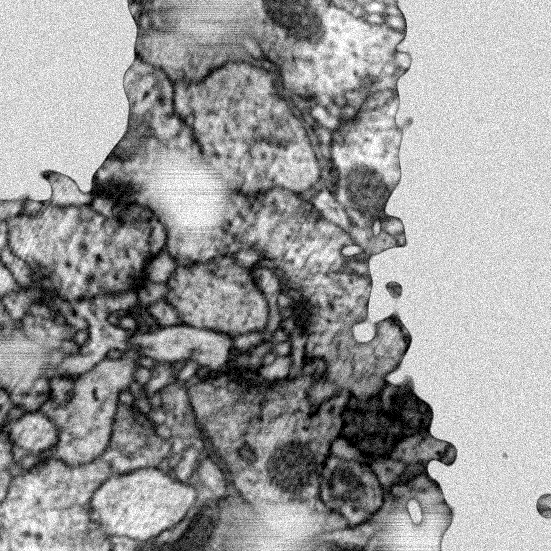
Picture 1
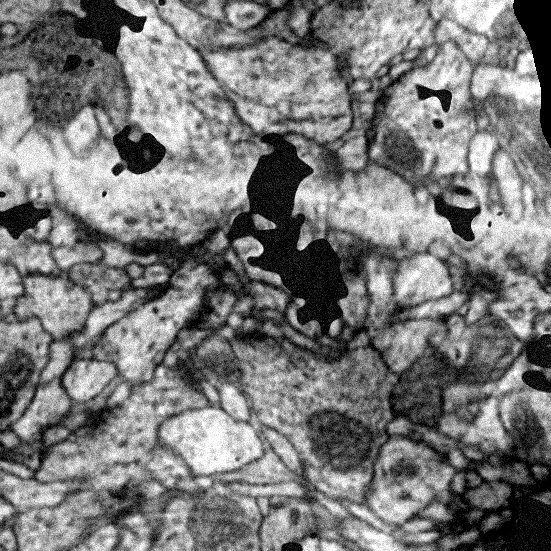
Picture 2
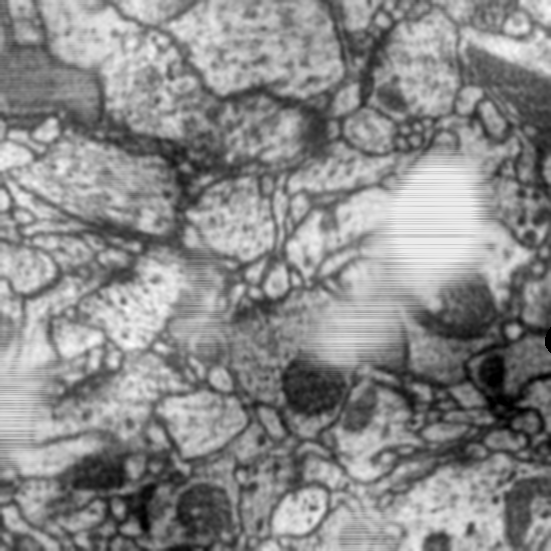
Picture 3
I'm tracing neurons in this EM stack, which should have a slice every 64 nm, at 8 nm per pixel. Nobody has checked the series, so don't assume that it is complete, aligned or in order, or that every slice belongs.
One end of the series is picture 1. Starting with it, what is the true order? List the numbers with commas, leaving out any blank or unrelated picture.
1, 2, 3

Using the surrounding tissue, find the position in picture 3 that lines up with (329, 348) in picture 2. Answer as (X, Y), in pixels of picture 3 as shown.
(294, 295)

